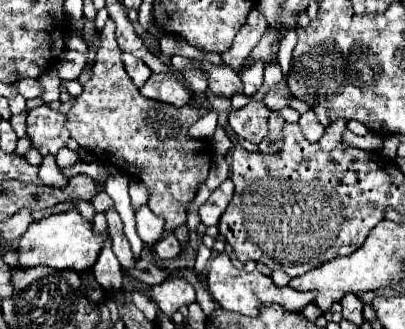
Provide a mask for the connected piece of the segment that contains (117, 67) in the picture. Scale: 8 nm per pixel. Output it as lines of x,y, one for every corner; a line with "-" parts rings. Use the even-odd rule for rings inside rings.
111,18
101,30
101,46
95,56
93,76
85,82
83,94
75,98
65,118
71,138
75,138
83,150
101,158
103,164
115,166
123,174
147,184
151,192
149,208
165,218
169,232
185,222
185,208
195,198
199,186
207,180
213,162
211,142
187,134
201,118
201,112
193,104
175,108
139,94
139,88
123,68
121,48
115,40
115,22

